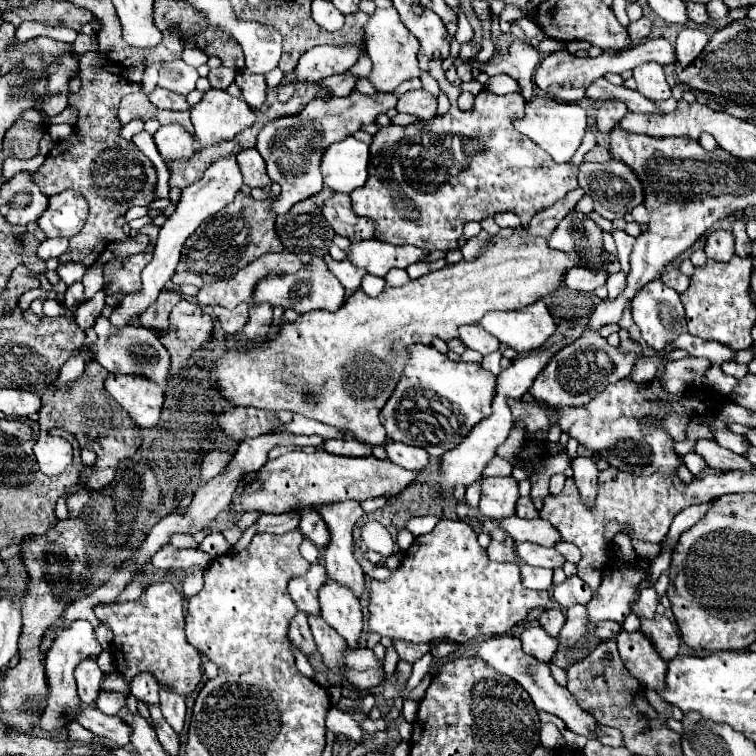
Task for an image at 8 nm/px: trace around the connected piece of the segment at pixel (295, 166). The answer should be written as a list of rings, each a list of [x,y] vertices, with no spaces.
[[[353,90],[345,98],[331,98],[331,100],[313,100],[309,102],[299,114],[293,116],[281,116],[265,124],[265,128],[257,136],[257,150],[263,156],[267,164],[267,174],[273,182],[281,186],[279,200],[273,204],[277,214],[285,214],[295,202],[305,200],[313,194],[317,194],[323,188],[323,178],[319,172],[321,156],[325,146],[333,142],[341,142],[343,138],[357,132],[363,124],[375,122],[377,114],[387,112],[397,104],[397,98],[393,94],[375,94],[365,96]]]

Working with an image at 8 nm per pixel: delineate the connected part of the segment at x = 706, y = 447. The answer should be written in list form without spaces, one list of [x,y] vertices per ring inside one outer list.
[[[699,438],[693,446],[693,452],[703,456],[707,466],[711,466],[713,470],[725,472],[725,470],[749,470],[749,468],[753,468],[751,462],[747,462],[743,456],[729,452],[727,448],[721,448],[715,440]]]

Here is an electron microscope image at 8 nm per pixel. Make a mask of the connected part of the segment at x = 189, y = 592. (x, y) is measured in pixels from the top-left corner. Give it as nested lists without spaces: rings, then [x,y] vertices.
[[[196,570],[186,576],[183,582],[183,594],[186,597],[190,598],[201,591],[204,584],[203,574],[204,571]]]

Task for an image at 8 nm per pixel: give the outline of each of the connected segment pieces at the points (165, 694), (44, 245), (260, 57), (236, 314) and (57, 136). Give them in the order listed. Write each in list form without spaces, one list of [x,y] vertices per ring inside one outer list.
[[[161,686],[161,700],[159,700],[161,712],[165,716],[165,720],[171,724],[171,728],[175,732],[183,730],[185,724],[185,696],[177,694],[173,688],[165,688]]]
[[[47,238],[39,244],[37,248],[37,256],[41,260],[49,260],[49,258],[59,258],[61,254],[65,254],[69,248],[67,238]]]
[[[247,24],[245,28],[237,26],[231,36],[241,44],[245,54],[245,68],[249,72],[267,74],[277,68],[281,58],[281,34],[275,28],[263,24]]]
[[[243,302],[243,304],[239,304],[239,306],[233,308],[233,310],[227,310],[227,308],[221,308],[221,306],[215,306],[213,312],[215,312],[215,316],[217,316],[221,328],[223,328],[227,334],[235,334],[237,330],[241,330],[241,326],[245,324],[245,320],[249,318],[247,308],[249,308],[249,306]]]
[[[57,124],[57,126],[49,126],[49,136],[55,140],[55,142],[61,142],[61,140],[65,140],[71,132],[73,132],[73,128],[69,126],[69,124]]]

